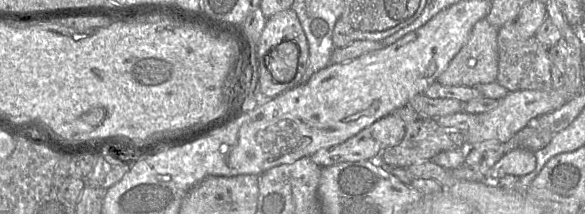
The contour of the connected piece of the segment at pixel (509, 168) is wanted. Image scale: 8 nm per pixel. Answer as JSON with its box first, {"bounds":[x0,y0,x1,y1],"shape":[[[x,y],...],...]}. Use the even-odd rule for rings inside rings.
{"bounds":[486,148,536,182],"shape":[[[518,148],[505,154],[488,172],[486,180],[495,182],[506,175],[525,176],[536,168],[534,152]]]}

